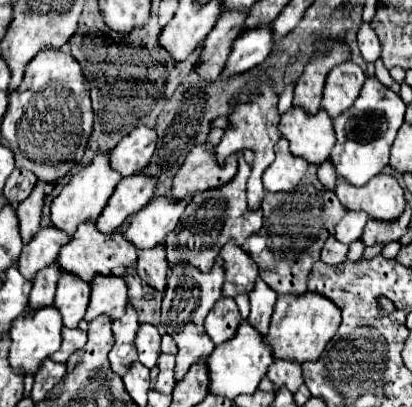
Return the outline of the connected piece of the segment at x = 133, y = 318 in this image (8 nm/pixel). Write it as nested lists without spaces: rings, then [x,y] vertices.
[[[127,303],[127,313],[119,321],[113,321],[115,345],[113,345],[111,353],[109,353],[111,367],[121,377],[125,375],[129,365],[133,361],[137,361],[137,353],[135,353],[137,327],[139,327],[139,311],[131,303]]]

